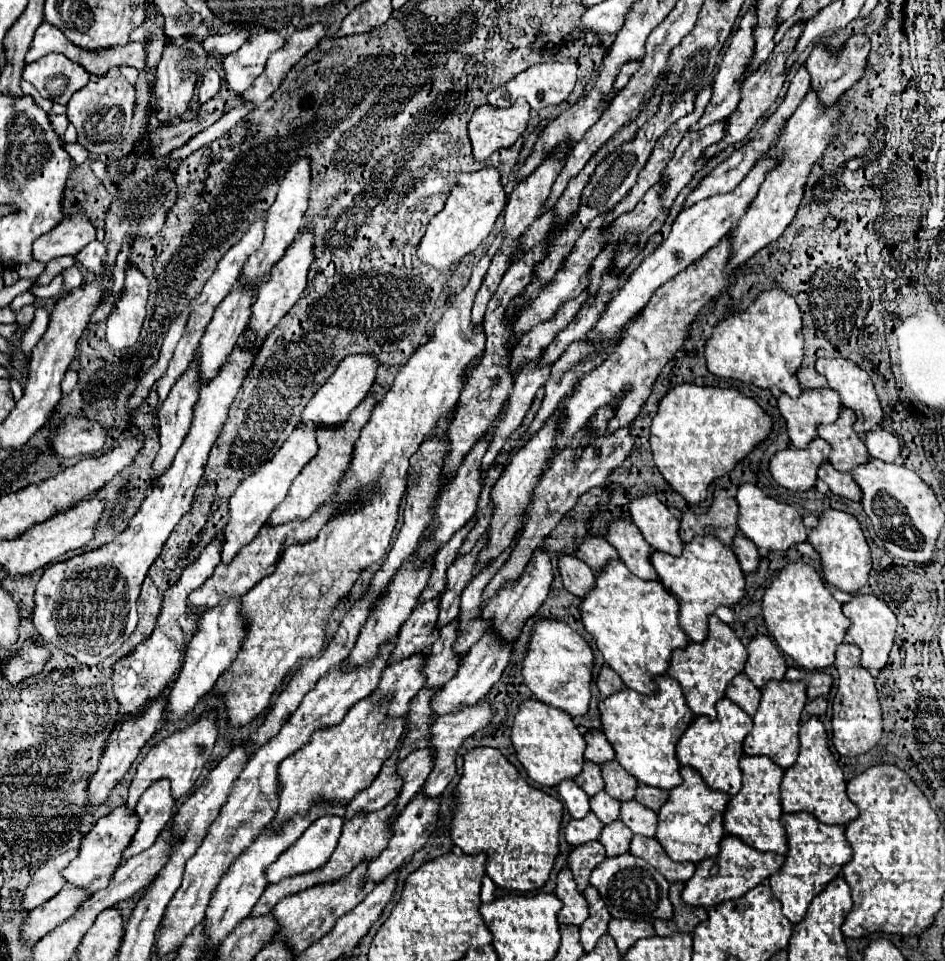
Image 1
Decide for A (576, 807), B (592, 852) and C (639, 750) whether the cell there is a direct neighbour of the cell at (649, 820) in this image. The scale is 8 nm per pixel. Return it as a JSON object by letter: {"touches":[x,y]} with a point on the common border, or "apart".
{"A":"apart","B":"apart","C":"apart"}

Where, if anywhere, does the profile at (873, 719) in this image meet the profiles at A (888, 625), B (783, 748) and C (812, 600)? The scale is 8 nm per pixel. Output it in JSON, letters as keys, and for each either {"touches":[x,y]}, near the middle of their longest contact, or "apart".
{"A":{"touches":[860,656]},"B":"apart","C":{"touches":[835,653]}}

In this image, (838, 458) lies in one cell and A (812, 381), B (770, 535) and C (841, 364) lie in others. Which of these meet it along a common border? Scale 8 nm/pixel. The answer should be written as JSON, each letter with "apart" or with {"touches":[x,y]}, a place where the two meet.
{"A":"apart","B":"apart","C":{"touches":[854,420]}}

